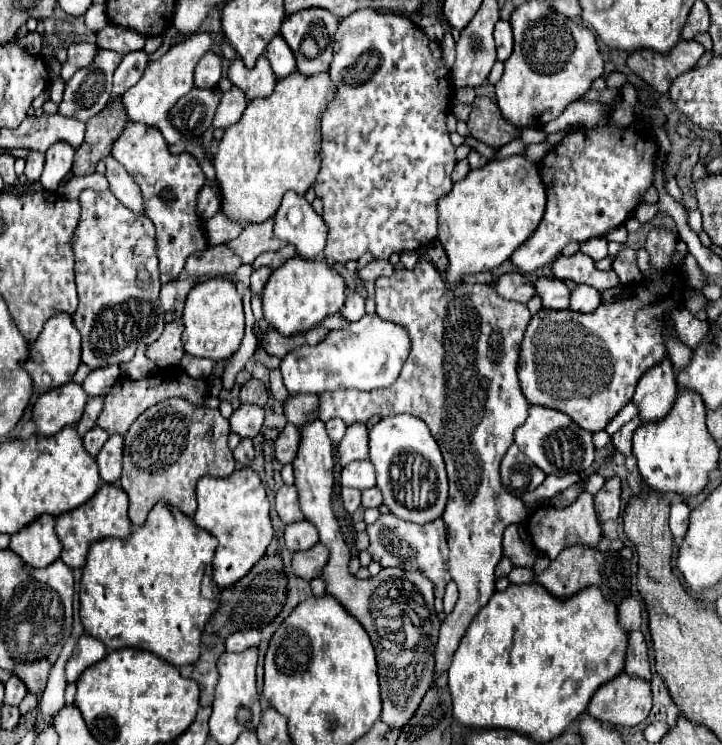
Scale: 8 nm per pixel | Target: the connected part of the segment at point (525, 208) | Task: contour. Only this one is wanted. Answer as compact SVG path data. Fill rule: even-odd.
M520 155L490 161L484 167L470 171L468 177L454 183L448 195L438 199L438 241L448 257L444 279L450 285L456 285L466 275L500 267L536 231L544 207L546 191L538 165ZM520 167L528 169L522 179L516 175Z

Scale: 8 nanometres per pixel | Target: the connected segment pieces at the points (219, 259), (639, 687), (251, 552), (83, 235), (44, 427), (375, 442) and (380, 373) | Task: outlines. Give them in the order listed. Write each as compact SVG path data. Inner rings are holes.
M218 245L218 247L208 247L206 251L198 253L198 255L190 255L184 271L190 277L226 277L226 275L234 275L234 271L240 267L240 259L226 247L226 245Z
M620 673L608 683L600 685L588 703L588 713L600 721L608 721L616 727L632 727L642 723L652 709L650 683Z
M244 467L224 479L202 477L196 485L196 497L198 509L192 519L198 527L206 529L218 541L212 563L212 579L220 589L230 587L232 583L240 581L264 557L266 547L274 537L274 529L268 515L270 503L266 499L266 489L258 473L250 467Z
M92 189L80 195L80 221L72 235L74 271L78 287L78 309L74 313L74 325L82 335L82 361L90 369L98 369L112 363L126 363L134 357L140 345L154 343L164 329L164 311L158 301L158 257L154 225L142 213L132 213L110 191L96 193Z
M70 381L58 389L38 395L32 407L32 421L38 435L54 435L68 425L76 425L84 413L88 395L84 389Z
M394 415L376 423L370 429L370 461L376 467L376 487L382 491L384 505L388 505L390 513L418 525L424 525L428 521L442 517L444 505L448 501L448 475L444 469L440 447L436 439L432 437L430 429L424 425L424 421L410 415ZM420 495L422 495L422 505L414 505L414 499Z
M364 315L348 329L336 329L326 335L318 345L302 345L280 361L284 387L290 395L300 393L324 393L324 391L372 391L392 385L400 375L400 369L410 353L408 333L390 321L382 321L378 315Z

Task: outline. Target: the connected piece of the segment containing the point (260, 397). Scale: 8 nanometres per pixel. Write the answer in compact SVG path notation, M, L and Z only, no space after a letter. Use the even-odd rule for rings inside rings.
M250 379L240 387L240 401L242 403L256 403L260 407L266 405L268 401L268 391L266 385L258 379Z

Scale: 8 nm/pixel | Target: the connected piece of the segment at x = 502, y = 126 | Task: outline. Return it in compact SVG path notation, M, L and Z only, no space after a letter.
M476 97L466 123L472 137L492 149L498 149L516 137L516 127L502 117L498 105L488 97Z

